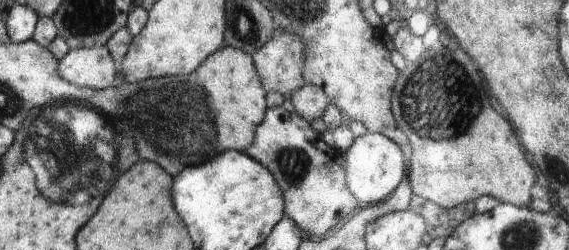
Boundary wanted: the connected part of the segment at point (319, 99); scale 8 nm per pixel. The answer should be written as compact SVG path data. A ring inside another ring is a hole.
M305 84L294 91L292 94L292 105L297 112L307 122L315 119L321 119L324 109L328 106L328 97L324 95L324 91L320 90L316 85Z

